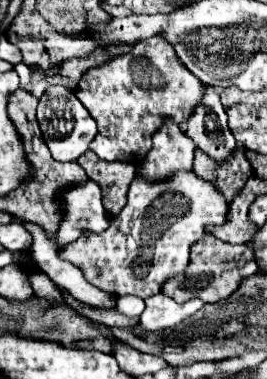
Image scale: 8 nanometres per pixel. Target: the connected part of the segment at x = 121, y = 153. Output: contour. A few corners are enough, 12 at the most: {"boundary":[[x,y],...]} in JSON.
{"boundary":[[154,35],[86,71],[90,149],[138,165],[206,85]]}

